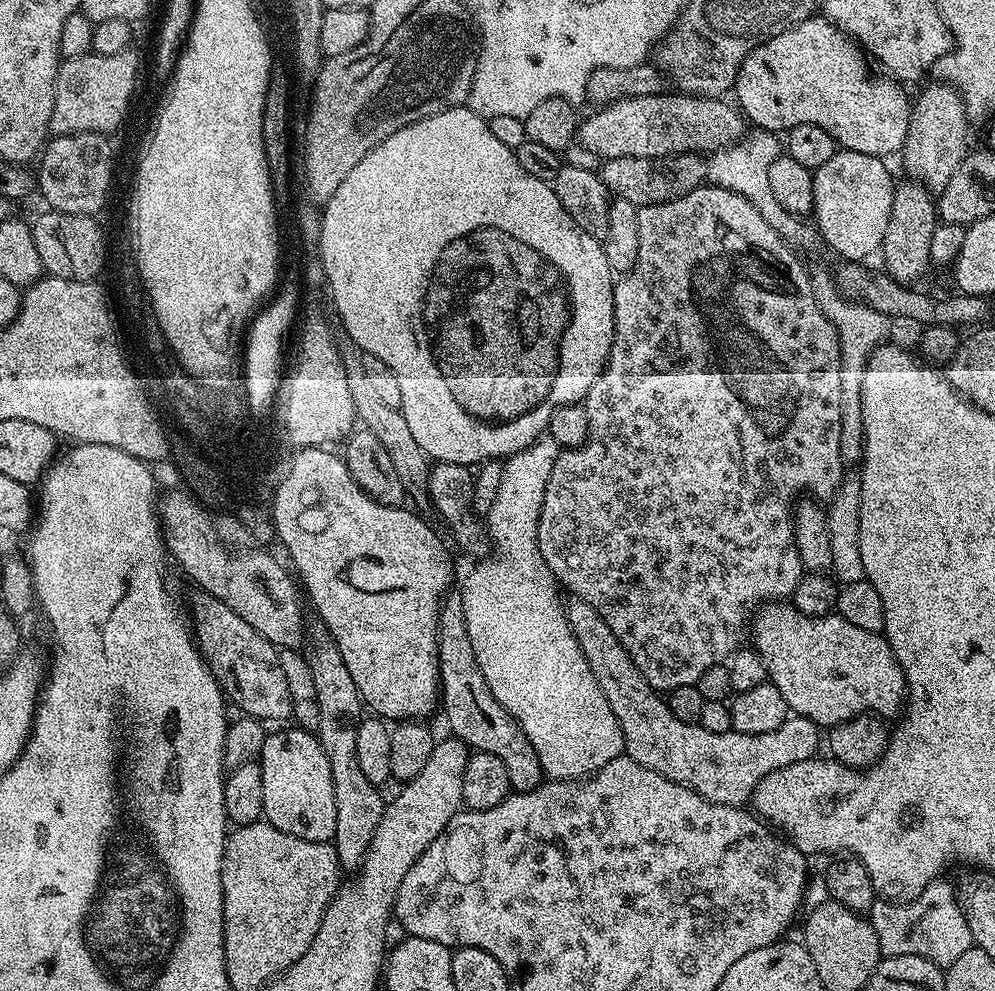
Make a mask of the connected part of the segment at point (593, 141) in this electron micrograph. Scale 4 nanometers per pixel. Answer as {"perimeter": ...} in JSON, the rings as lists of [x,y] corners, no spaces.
{"perimeter":[[[665,92],[658,95],[621,98],[603,105],[577,127],[579,147],[590,150],[598,158],[662,157],[686,152],[713,152],[743,139],[745,117],[731,104],[717,97],[693,96],[691,93]]]}

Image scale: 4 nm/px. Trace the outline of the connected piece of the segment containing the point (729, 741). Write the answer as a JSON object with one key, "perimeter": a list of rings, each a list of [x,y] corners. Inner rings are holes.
{"perimeter":[[[585,600],[569,601],[566,604],[568,624],[590,666],[590,674],[594,674],[594,682],[598,682],[606,702],[610,702],[610,710],[614,710],[614,718],[618,718],[624,735],[624,752],[634,762],[694,789],[710,802],[739,808],[751,801],[752,791],[762,778],[774,770],[782,770],[782,766],[813,759],[822,748],[821,725],[805,716],[789,715],[778,730],[767,734],[734,731],[714,734],[700,724],[687,724],[674,718],[667,699],[648,685],[622,642],[614,638],[614,630],[606,626],[602,614]]]}

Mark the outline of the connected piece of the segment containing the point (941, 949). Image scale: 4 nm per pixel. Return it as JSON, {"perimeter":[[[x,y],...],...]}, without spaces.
{"perimeter":[[[944,878],[932,880],[930,886],[913,900],[897,902],[878,898],[873,902],[870,919],[874,934],[878,934],[878,946],[883,957],[918,954],[947,968],[974,946],[970,926],[960,909],[957,889],[953,885],[951,888],[946,881]]]}

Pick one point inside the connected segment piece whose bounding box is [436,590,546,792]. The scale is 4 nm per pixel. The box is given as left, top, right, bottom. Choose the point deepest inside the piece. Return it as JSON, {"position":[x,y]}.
{"position":[474,716]}

